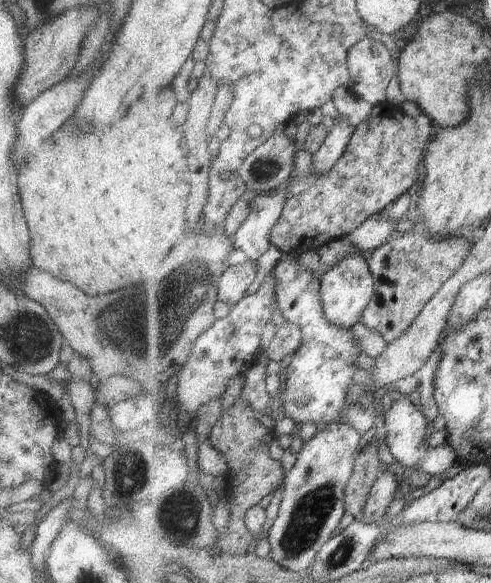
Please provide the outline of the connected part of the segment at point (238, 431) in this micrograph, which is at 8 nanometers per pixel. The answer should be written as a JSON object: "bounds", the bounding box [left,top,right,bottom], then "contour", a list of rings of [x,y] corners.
{"bounds":[209,407,286,555],"contour":[[[251,407],[236,410],[236,414],[228,412],[214,425],[209,439],[211,443],[226,457],[232,470],[228,500],[231,508],[228,533],[221,534],[218,544],[221,552],[230,555],[247,555],[254,553],[259,539],[247,527],[245,516],[249,508],[256,506],[264,496],[272,494],[276,488],[284,485],[286,470],[278,460],[270,456],[270,442],[275,439],[274,431],[258,421],[259,414]]]}

